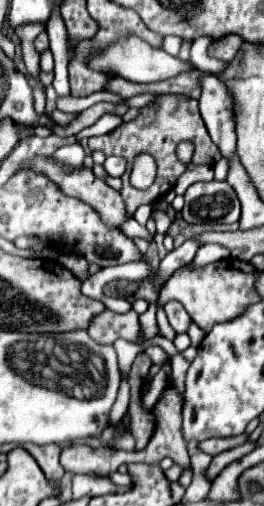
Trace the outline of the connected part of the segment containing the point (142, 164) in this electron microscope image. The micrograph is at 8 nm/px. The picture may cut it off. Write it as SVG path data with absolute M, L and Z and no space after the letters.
M140 155L132 167L132 175L130 175L130 183L136 189L150 189L156 177L156 163L150 155Z

